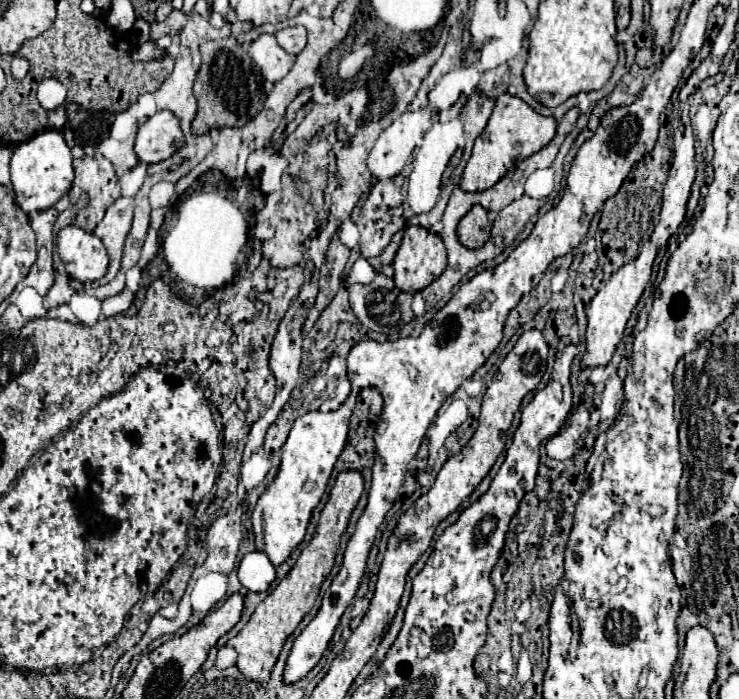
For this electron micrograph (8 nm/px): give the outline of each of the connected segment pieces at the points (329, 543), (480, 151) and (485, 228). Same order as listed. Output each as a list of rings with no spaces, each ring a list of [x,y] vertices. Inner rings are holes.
[[[347,470],[347,472],[341,472],[337,476],[337,480],[335,480],[335,484],[333,484],[333,488],[329,492],[329,500],[327,500],[327,504],[321,510],[321,518],[319,518],[315,536],[311,538],[309,546],[301,552],[301,556],[297,558],[295,566],[279,582],[279,586],[273,592],[269,592],[269,596],[257,606],[257,610],[253,612],[249,622],[241,628],[241,632],[227,642],[227,646],[235,648],[237,660],[239,660],[237,668],[247,680],[253,680],[253,682],[269,680],[269,672],[271,672],[271,668],[277,662],[277,656],[281,652],[281,646],[283,646],[285,638],[297,628],[297,624],[313,608],[313,604],[315,604],[315,600],[319,596],[321,582],[325,580],[325,576],[333,568],[335,554],[339,550],[341,534],[345,532],[345,528],[349,524],[349,516],[351,516],[353,508],[357,506],[361,492],[363,492],[363,476],[361,476],[361,472]]]
[[[501,94],[495,102],[495,108],[493,108],[487,128],[475,140],[471,158],[467,160],[467,166],[463,170],[459,186],[465,192],[481,192],[481,190],[491,188],[519,160],[525,160],[527,156],[545,148],[553,140],[555,130],[557,130],[557,120],[553,116],[537,114],[521,98],[511,96],[511,94]]]
[[[475,204],[459,222],[457,238],[467,248],[481,248],[491,236],[491,222],[487,220],[487,210]]]

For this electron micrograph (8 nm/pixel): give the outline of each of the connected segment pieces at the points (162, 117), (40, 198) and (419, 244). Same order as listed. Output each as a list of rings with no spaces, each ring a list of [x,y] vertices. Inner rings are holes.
[[[161,110],[147,118],[135,138],[135,154],[143,164],[155,164],[173,156],[185,144],[179,120],[173,112]]]
[[[43,130],[31,140],[25,140],[13,150],[11,158],[11,182],[15,190],[15,202],[23,212],[37,212],[55,206],[73,184],[73,156],[59,130]]]
[[[407,226],[405,234],[403,234],[403,242],[393,260],[395,286],[403,292],[415,294],[415,292],[423,290],[425,286],[429,286],[433,280],[437,280],[443,274],[445,266],[447,266],[447,252],[445,252],[443,240],[437,234],[433,234],[431,230],[425,230],[421,226]]]

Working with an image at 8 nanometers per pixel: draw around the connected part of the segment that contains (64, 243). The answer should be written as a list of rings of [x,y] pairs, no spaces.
[[[65,226],[57,236],[57,250],[73,280],[93,282],[107,272],[109,258],[103,242],[83,228]]]

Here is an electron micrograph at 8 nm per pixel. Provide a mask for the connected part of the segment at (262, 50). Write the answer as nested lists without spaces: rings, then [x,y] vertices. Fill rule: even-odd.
[[[261,34],[257,40],[251,42],[247,54],[259,66],[261,74],[269,82],[281,80],[293,66],[295,56],[287,54],[275,40],[273,34]]]

